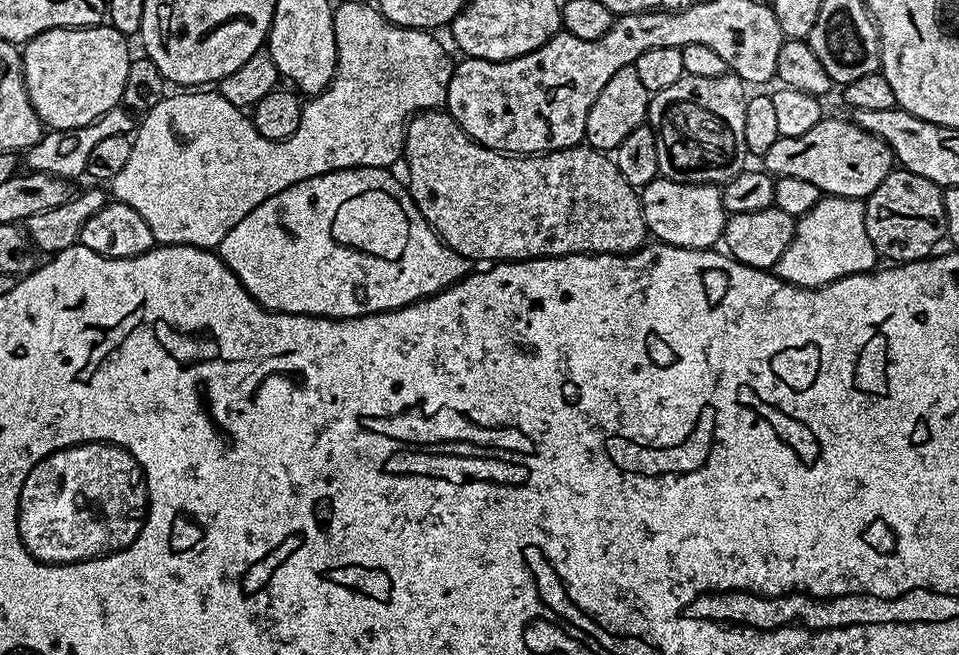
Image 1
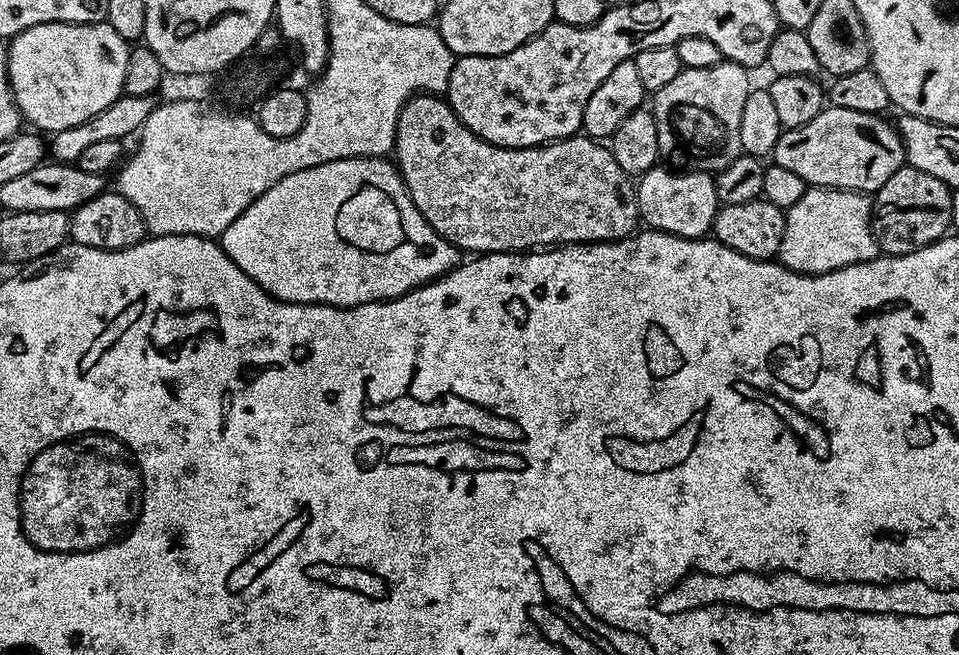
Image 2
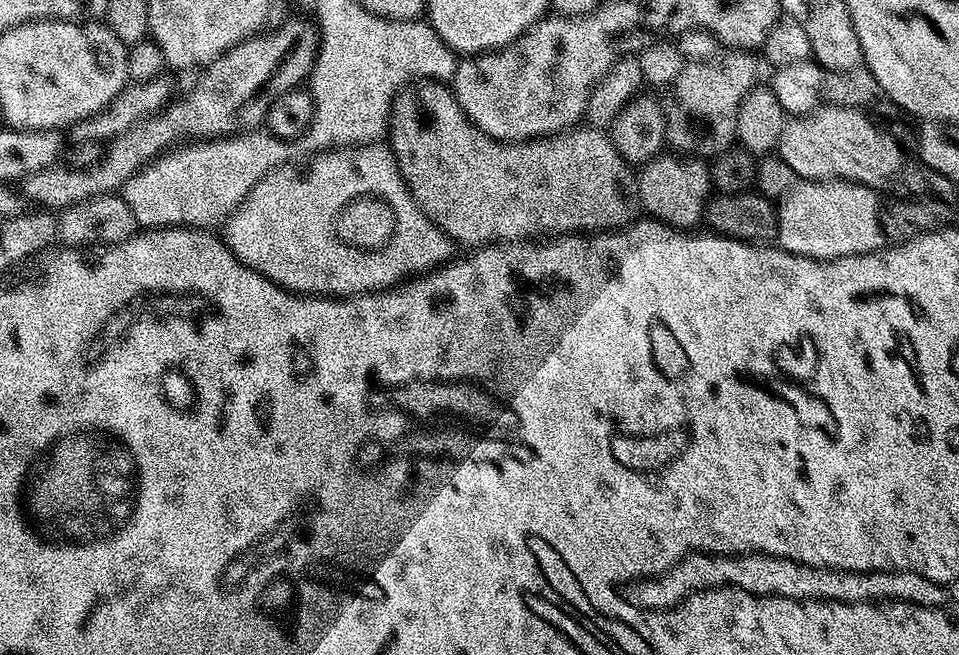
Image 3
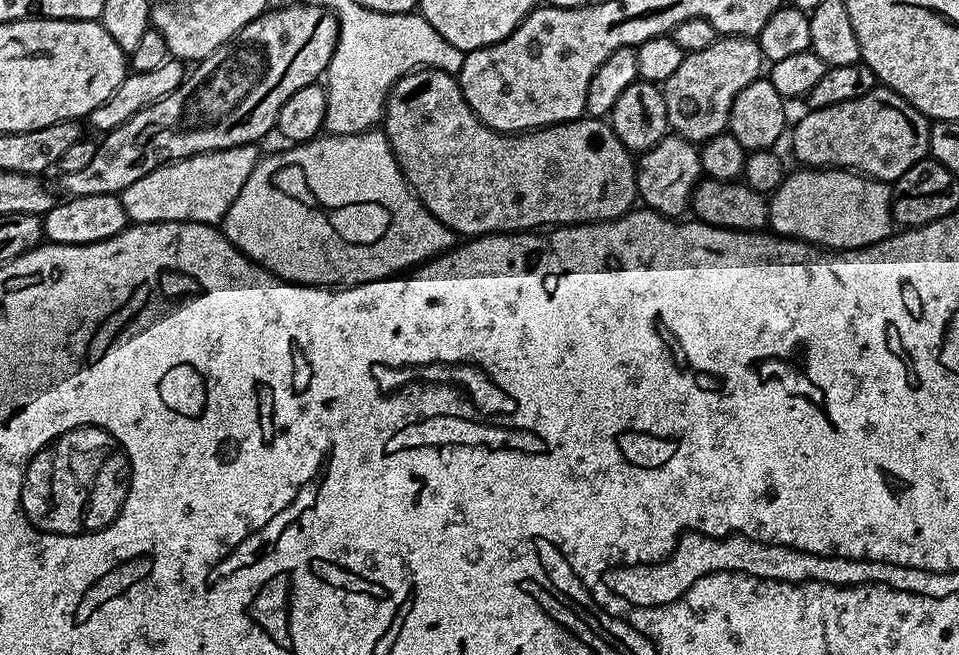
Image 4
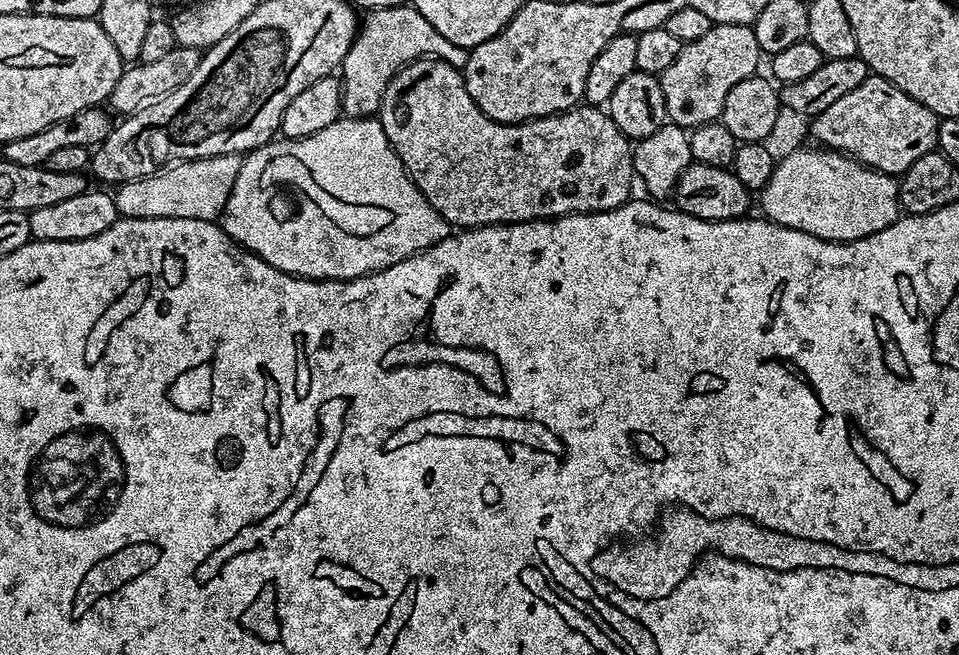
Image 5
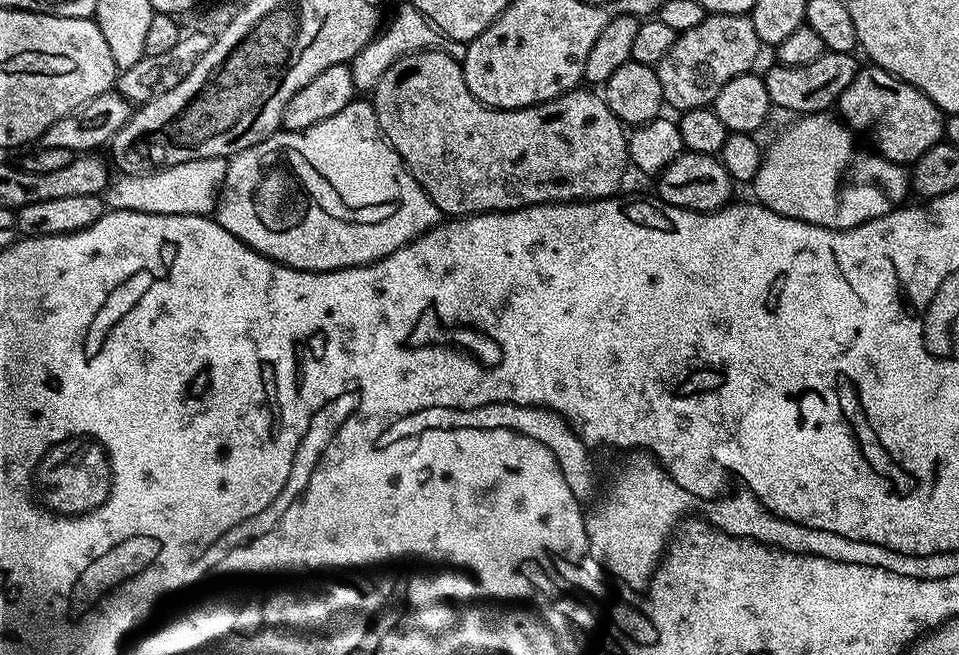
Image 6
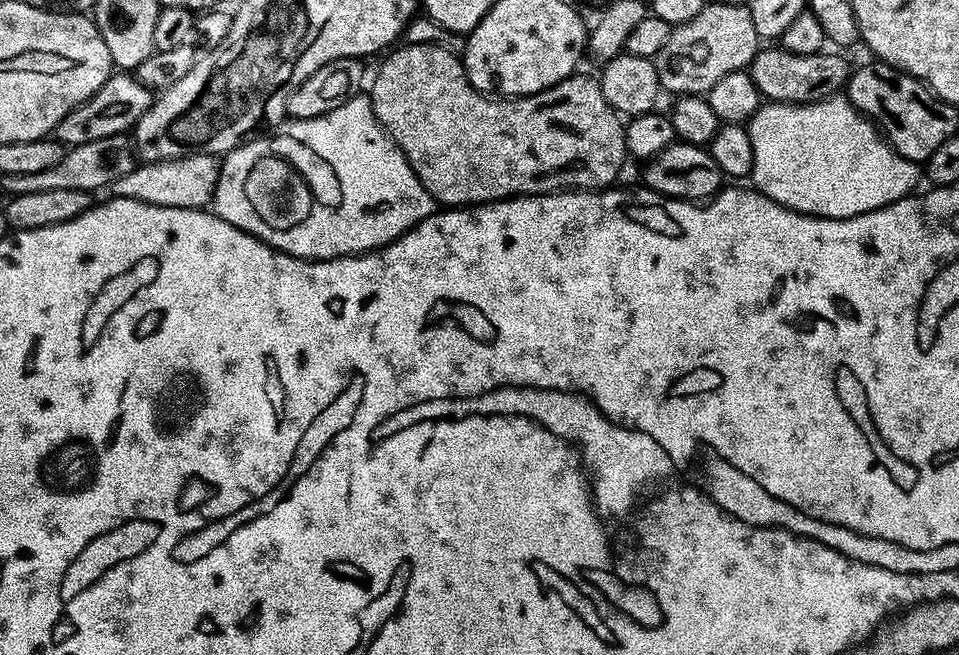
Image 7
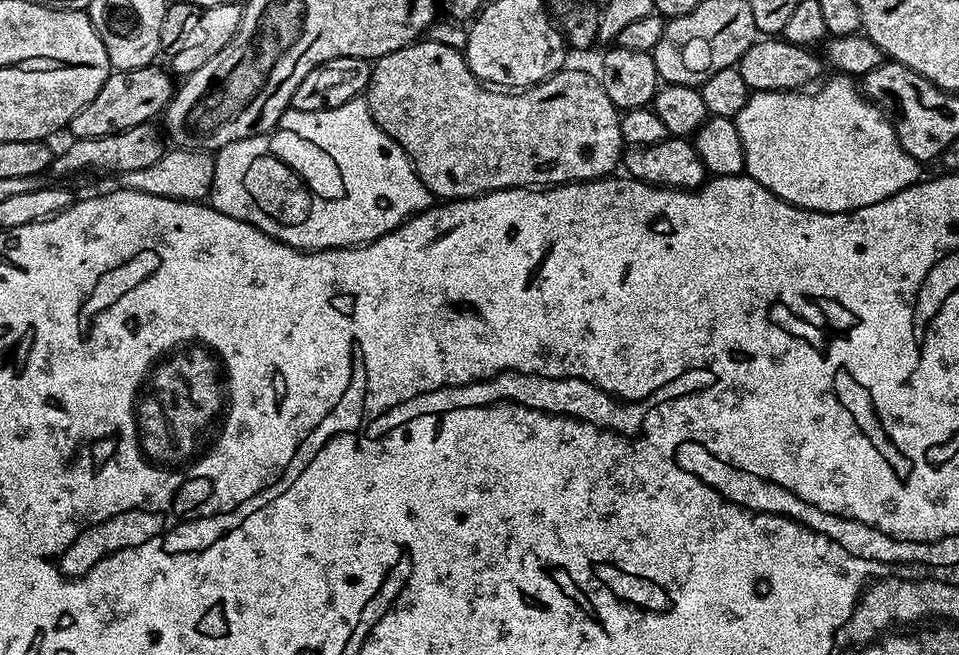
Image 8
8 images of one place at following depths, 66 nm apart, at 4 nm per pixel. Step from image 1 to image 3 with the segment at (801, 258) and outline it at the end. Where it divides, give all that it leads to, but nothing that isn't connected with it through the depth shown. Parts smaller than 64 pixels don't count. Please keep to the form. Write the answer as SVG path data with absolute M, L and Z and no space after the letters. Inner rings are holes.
M806 180L797 182L779 201L776 209L776 235L774 237L775 243L783 248L785 252L790 254L798 254L799 256L809 256L815 260L837 260L843 256L857 256L858 254L866 254L867 252L879 252L881 248L885 247L886 237L884 228L880 224L880 205L882 203L881 197L876 197L877 189L867 184L855 184L849 180Z

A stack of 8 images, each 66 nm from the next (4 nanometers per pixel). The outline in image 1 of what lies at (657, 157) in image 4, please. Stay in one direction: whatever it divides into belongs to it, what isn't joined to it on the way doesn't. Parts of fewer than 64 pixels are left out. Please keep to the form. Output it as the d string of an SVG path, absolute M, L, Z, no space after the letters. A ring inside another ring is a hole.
M663 178L650 181L638 192L649 233L661 244L694 250L712 250L721 243L726 213L720 194L714 184L683 184Z

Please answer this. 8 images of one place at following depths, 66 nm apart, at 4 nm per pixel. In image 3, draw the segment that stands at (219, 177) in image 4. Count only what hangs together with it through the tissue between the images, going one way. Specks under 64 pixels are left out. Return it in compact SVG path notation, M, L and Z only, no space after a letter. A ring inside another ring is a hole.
M248 130L226 137L184 144L163 153L145 165L122 189L124 200L130 206L137 225L144 228L183 226L198 230L211 228L210 226L218 223L221 225L227 221L257 181L289 161L289 145L285 141L278 140L267 131L256 131L260 130Z

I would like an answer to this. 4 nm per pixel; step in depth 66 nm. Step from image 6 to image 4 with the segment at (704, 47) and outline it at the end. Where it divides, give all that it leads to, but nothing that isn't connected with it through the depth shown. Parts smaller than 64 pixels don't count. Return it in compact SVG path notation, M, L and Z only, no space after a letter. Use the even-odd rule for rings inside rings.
M721 35L710 46L706 46L706 50L687 53L682 66L678 66L678 70L674 70L674 74L670 74L670 78L662 84L669 129L675 135L685 136L693 142L709 140L719 132L725 131L730 118L730 106L734 106L734 98L738 98L738 90L746 90L750 82L761 79L763 72L760 71L763 68L765 71L766 61L760 49L759 39L751 36Z

